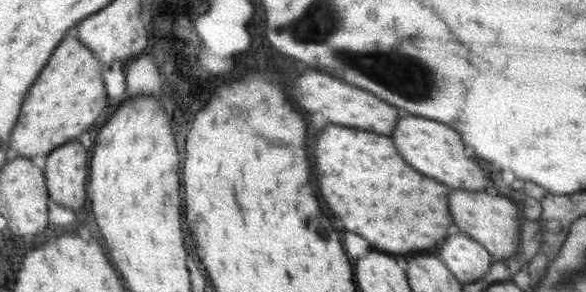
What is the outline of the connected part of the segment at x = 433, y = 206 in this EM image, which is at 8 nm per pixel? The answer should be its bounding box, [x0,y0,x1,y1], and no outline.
[314,124,454,254]

